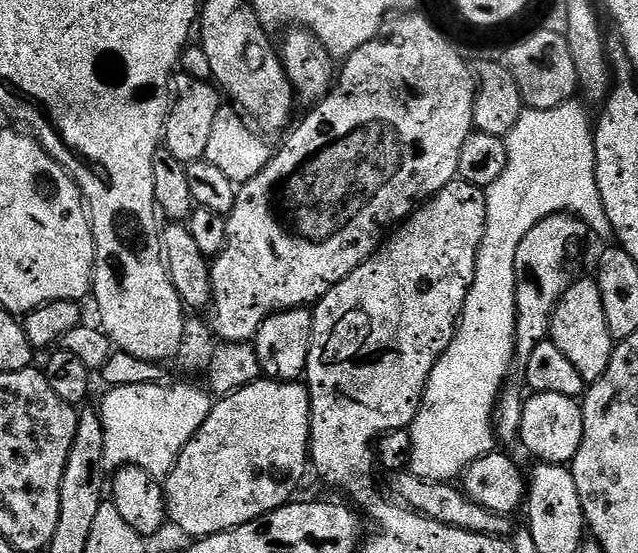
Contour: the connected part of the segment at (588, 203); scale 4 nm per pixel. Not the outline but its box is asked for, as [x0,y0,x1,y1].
[408,99,614,483]

